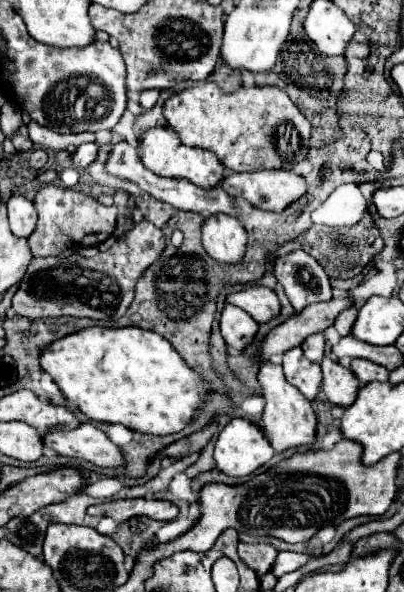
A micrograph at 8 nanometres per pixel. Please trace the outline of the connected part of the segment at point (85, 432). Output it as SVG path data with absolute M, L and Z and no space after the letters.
M80 424L72 430L52 430L44 434L44 446L60 456L84 458L98 468L116 468L124 462L120 448L92 424Z

